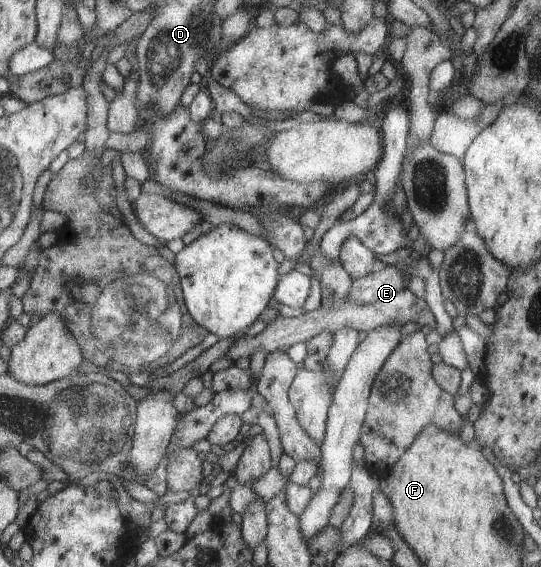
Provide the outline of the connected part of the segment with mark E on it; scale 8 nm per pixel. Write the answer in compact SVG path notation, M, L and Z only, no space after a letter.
M381 265L374 272L363 277L353 279L349 300L339 307L322 307L303 313L295 317L285 317L280 315L273 321L268 322L267 327L254 336L244 334L238 338L228 349L225 358L233 362L229 368L218 371L213 376L213 391L217 394L222 391L245 389L256 382L251 370L243 370L236 367L238 358L250 358L256 351L271 353L274 351L286 351L297 342L306 342L309 338L328 331L334 334L343 328L353 328L354 330L370 332L375 328L388 325L404 325L406 322L418 322L422 327L430 326L433 330L436 321L427 302L414 295L407 285L405 272L396 265Z

